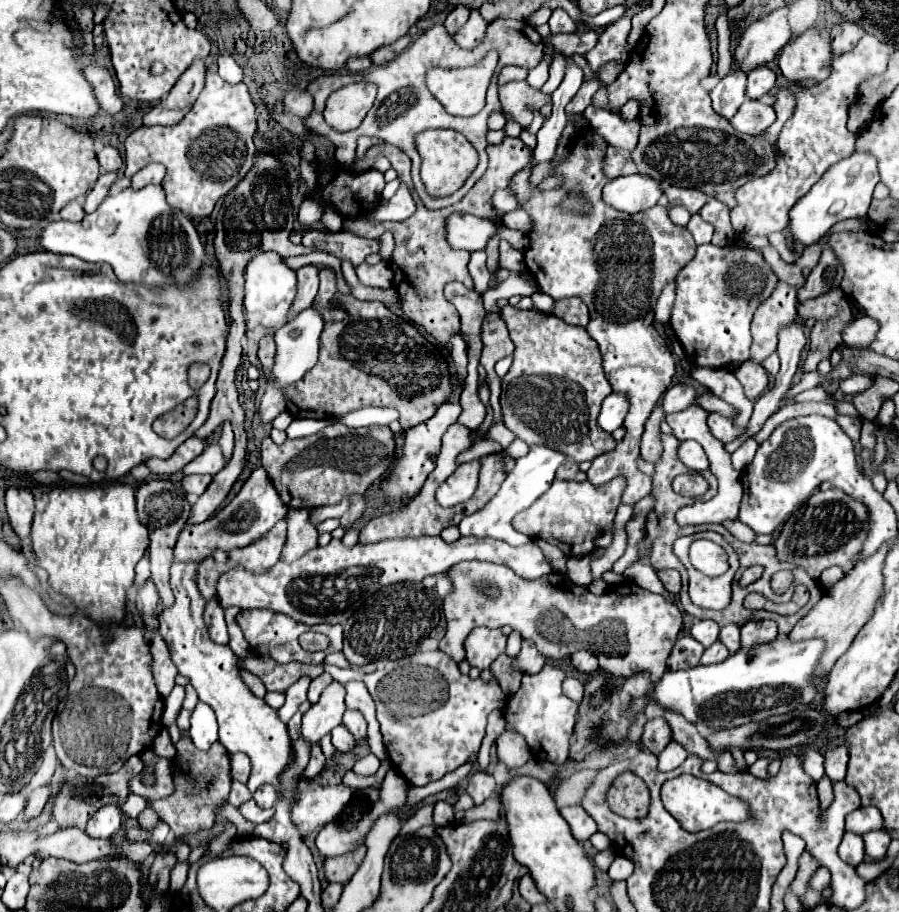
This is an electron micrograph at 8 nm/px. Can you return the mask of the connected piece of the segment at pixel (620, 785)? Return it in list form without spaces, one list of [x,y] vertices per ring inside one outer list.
[[[624,771],[612,781],[612,787],[606,793],[606,801],[616,815],[626,819],[640,819],[648,815],[650,791],[638,775]]]

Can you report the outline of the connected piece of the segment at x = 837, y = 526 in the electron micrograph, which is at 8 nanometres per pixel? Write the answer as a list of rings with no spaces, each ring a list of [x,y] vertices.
[[[832,487],[828,491],[816,491],[804,505],[792,513],[784,523],[780,537],[774,541],[780,561],[790,561],[798,567],[804,567],[814,579],[828,567],[842,567],[846,573],[854,567],[856,555],[862,551],[864,539],[868,537],[868,509],[858,499],[852,499],[848,493]]]

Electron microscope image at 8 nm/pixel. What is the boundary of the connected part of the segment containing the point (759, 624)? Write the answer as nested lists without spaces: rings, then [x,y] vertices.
[[[748,621],[746,625],[742,625],[742,635],[740,635],[740,643],[742,647],[752,647],[758,643],[768,643],[772,639],[776,639],[778,629],[774,621]]]

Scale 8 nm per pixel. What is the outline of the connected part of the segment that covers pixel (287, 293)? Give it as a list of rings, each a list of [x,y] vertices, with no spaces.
[[[260,253],[246,267],[246,285],[244,285],[244,307],[246,311],[258,315],[260,325],[266,329],[280,329],[290,321],[290,307],[296,297],[296,273],[288,269],[280,255]]]

